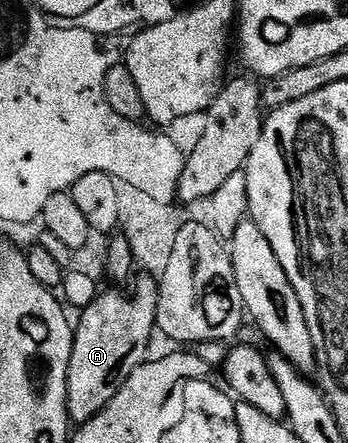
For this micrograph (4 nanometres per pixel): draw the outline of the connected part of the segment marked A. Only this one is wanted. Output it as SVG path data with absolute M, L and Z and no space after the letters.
M156 277L141 278L133 290L133 302L125 298L113 298L108 302L101 296L93 305L80 311L81 319L75 322L71 364L67 372L69 417L74 423L91 420L111 404L128 377L146 361L149 341L157 330L158 289Z

